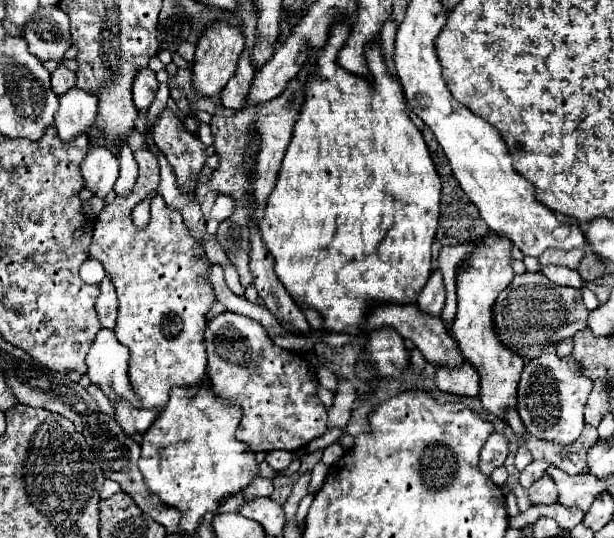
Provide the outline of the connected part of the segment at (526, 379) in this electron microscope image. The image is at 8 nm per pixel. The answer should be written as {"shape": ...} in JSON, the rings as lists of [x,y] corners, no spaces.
{"shape":[[[556,344],[544,348],[538,358],[526,360],[518,382],[516,410],[526,430],[542,440],[554,444],[572,444],[582,432],[586,398],[592,392],[592,380],[578,372],[578,362],[572,356],[558,356]]]}

